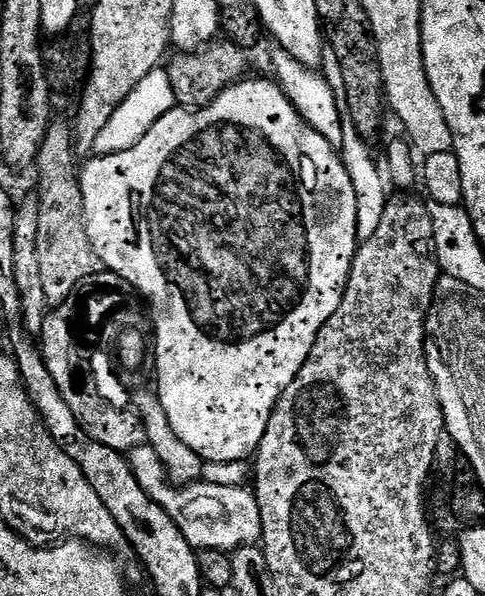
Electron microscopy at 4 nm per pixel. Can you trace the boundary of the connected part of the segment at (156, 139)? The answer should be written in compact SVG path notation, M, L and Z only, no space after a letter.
M243 78L230 88L224 89L218 97L210 104L205 104L202 108L193 110L181 106L175 106L171 112L164 114L164 118L160 118L160 122L156 122L156 126L152 126L152 130L148 130L148 134L144 134L144 138L140 138L140 142L136 142L136 146L132 146L123 152L117 152L111 156L95 155L94 160L90 160L86 165L80 168L80 183L82 186L82 197L84 198L84 210L86 211L86 225L88 226L88 238L92 238L92 246L96 250L96 254L100 254L103 265L109 271L115 272L118 276L122 276L138 291L139 297L143 301L147 300L148 311L154 321L154 334L152 337L152 364L158 367L158 386L156 385L156 393L160 402L163 404L164 412L167 414L168 422L176 436L184 442L185 446L190 446L192 450L199 455L204 462L236 462L237 460L249 461L255 455L260 446L260 442L264 438L264 430L268 430L268 422L270 415L274 412L274 407L278 405L278 399L284 394L284 390L296 378L296 374L300 374L300 370L304 366L304 362L308 358L308 354L312 350L312 346L316 342L316 338L320 334L320 330L328 322L328 318L332 318L332 314L336 314L336 310L340 306L340 302L344 298L344 290L346 283L350 277L350 267L354 261L354 256L358 253L358 219L356 218L356 190L352 186L352 178L349 177L348 170L342 161L339 149L335 145L329 144L323 136L316 134L316 130L312 130L312 126L308 126L308 122L304 122L304 118L292 106L292 102L284 94L284 90L273 79L270 80L250 80L251 78Z

